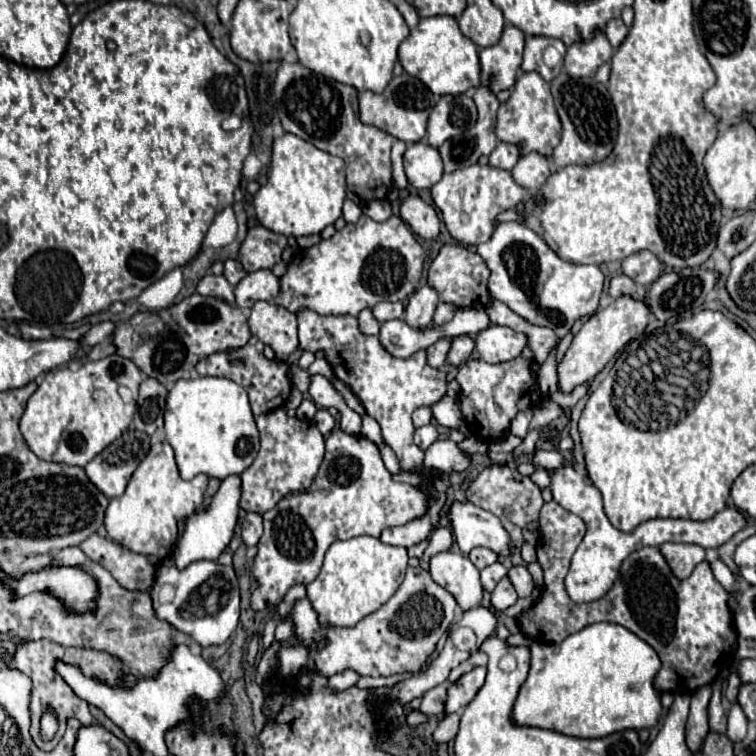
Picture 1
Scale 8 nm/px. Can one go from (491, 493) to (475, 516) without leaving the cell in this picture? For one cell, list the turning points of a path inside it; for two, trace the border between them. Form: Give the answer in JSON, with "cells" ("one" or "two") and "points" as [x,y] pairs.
{"cells":"two","points":[[467,501],[496,515],[501,520],[503,527],[509,532],[514,548]]}

